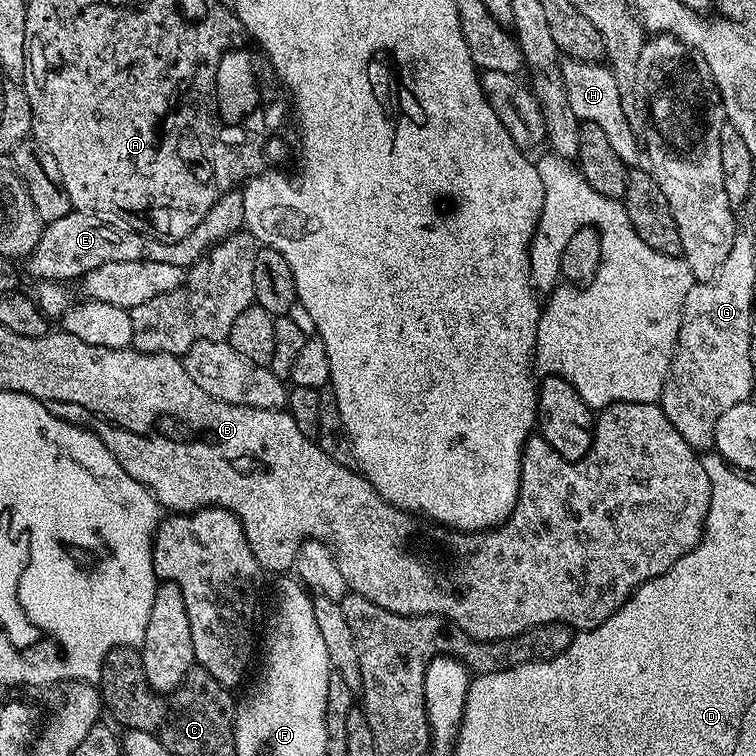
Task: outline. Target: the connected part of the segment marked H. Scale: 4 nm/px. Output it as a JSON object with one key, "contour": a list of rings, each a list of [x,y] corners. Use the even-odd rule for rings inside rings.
{"contour":[[[571,58],[563,61],[563,74],[566,90],[566,98],[569,99],[570,107],[574,110],[580,122],[594,122],[606,133],[606,139],[614,154],[622,158],[629,169],[641,167],[642,164],[642,140],[639,135],[632,133],[632,124],[624,113],[624,104],[620,101],[622,86],[616,81],[611,67],[603,66],[598,62],[586,60],[573,60]]]}

